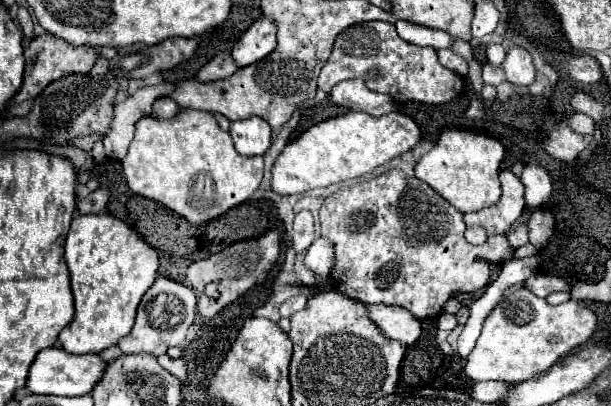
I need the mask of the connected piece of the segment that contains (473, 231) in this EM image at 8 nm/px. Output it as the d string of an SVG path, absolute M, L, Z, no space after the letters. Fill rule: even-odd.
M471 226L465 230L465 240L469 244L483 244L487 240L487 232L483 226Z

